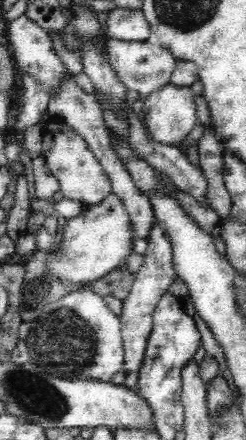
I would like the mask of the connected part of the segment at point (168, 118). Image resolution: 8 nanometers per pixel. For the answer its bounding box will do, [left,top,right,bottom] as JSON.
[138,82,197,146]

